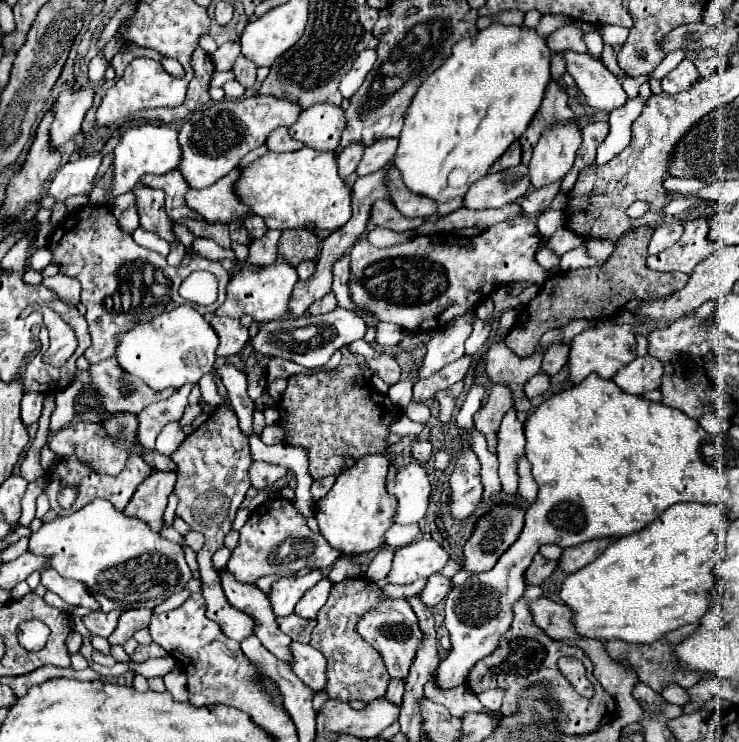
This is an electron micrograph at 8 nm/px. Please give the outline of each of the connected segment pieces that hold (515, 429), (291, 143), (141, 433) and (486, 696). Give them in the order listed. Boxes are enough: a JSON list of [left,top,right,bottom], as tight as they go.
[[497,409,525,495],[265,127,303,151],[137,385,193,451],[479,691,503,711]]

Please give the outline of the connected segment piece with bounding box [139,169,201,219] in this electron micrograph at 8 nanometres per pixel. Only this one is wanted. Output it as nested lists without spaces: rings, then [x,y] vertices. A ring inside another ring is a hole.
[[[173,169],[165,175],[143,175],[139,179],[139,185],[147,185],[153,189],[165,191],[165,209],[171,219],[179,219],[179,217],[201,219],[201,217],[197,217],[195,211],[191,211],[185,205],[185,193],[187,193],[189,185],[185,185],[185,179],[181,177],[179,169]]]

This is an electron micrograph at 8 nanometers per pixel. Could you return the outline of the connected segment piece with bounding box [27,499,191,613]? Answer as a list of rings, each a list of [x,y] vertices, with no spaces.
[[[95,499],[73,515],[57,517],[49,523],[43,523],[41,529],[29,537],[27,551],[45,557],[47,567],[55,569],[63,577],[85,583],[93,597],[99,601],[103,613],[109,613],[113,609],[125,611],[129,607],[155,607],[163,599],[181,591],[183,585],[191,579],[191,571],[185,563],[183,549],[177,543],[153,533],[147,523],[125,517],[121,511],[113,509],[113,505],[105,499]]]

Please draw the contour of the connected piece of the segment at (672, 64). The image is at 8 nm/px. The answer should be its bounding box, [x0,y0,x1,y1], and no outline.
[649,51,687,81]

